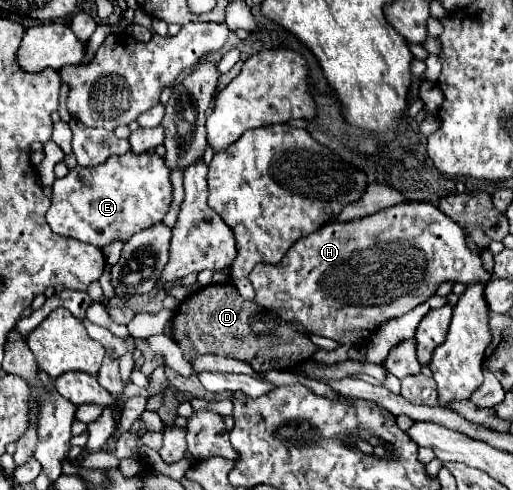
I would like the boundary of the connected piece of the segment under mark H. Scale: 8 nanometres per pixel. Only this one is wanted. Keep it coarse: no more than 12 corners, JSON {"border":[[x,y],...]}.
{"border":[[429,201],[333,221],[255,301],[365,347],[441,283],[491,275]]}

